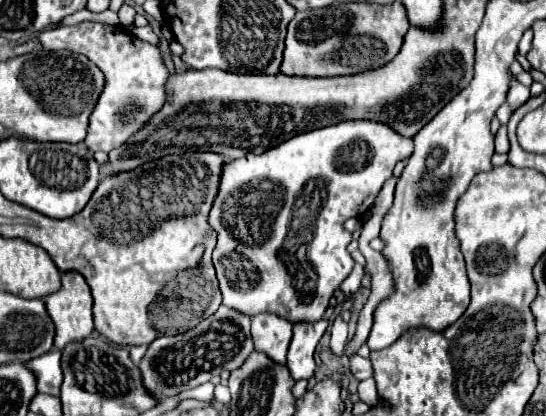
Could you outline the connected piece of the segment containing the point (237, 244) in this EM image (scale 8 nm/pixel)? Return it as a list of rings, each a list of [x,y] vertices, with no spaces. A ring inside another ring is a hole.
[[[344,121],[344,123],[338,123],[338,125],[332,125],[332,127],[324,127],[324,129],[316,129],[316,131],[310,131],[310,133],[304,133],[304,135],[296,135],[268,151],[264,151],[262,155],[246,155],[242,159],[234,159],[234,161],[228,161],[224,165],[224,173],[222,173],[222,179],[220,179],[220,191],[218,191],[218,197],[212,205],[212,211],[210,211],[210,225],[218,231],[218,243],[216,243],[216,249],[212,253],[212,261],[214,261],[214,267],[216,267],[216,273],[218,273],[218,281],[220,281],[220,291],[222,291],[222,305],[226,307],[232,307],[244,315],[260,315],[264,311],[274,311],[274,315],[280,315],[288,321],[292,321],[294,325],[296,323],[304,323],[304,319],[310,321],[316,321],[316,319],[322,319],[326,307],[328,307],[328,301],[330,297],[334,295],[334,291],[338,289],[338,285],[348,277],[348,273],[352,271],[354,267],[354,261],[348,253],[348,243],[350,243],[350,233],[344,231],[342,223],[348,219],[348,217],[358,217],[358,215],[364,215],[366,211],[370,211],[382,183],[392,175],[392,169],[394,165],[400,161],[400,159],[406,159],[412,155],[412,139],[406,139],[406,137],[400,137],[394,129],[390,129],[388,125],[384,123],[376,123],[376,121]],[[232,255],[240,255],[238,259],[240,261],[248,261],[254,271],[246,271],[246,269],[236,269],[236,265],[232,269],[224,269],[224,259],[232,257]],[[232,281],[244,281],[244,285],[232,285]]]

